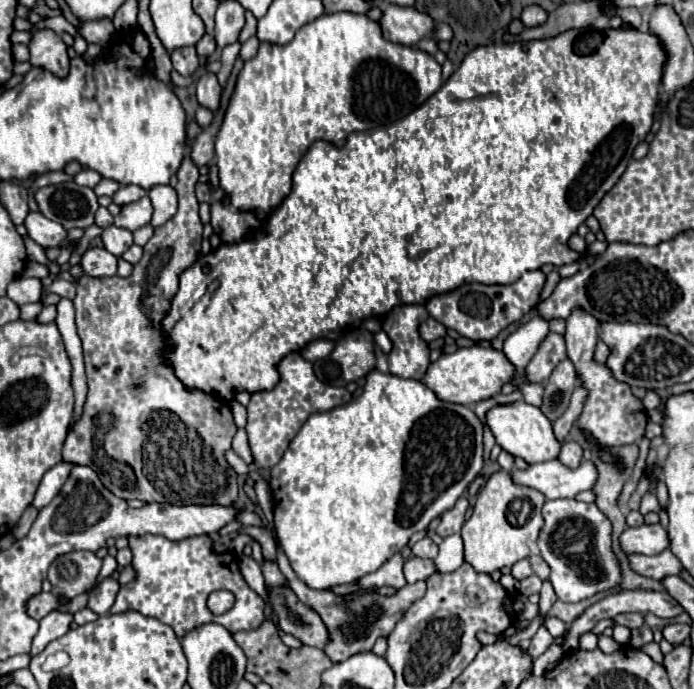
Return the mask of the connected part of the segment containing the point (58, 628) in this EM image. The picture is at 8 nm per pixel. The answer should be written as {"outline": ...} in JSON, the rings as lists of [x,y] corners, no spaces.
{"outline":[[[53,610],[49,612],[45,618],[41,618],[41,626],[39,632],[33,638],[33,646],[31,646],[31,656],[39,654],[51,640],[63,636],[69,630],[69,624],[73,622],[73,614],[65,612],[65,610]]]}

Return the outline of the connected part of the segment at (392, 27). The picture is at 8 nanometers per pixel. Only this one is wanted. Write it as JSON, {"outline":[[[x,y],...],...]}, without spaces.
{"outline":[[[383,4],[379,20],[385,40],[403,46],[415,46],[421,38],[433,36],[433,20],[415,8],[397,8],[397,4]]]}

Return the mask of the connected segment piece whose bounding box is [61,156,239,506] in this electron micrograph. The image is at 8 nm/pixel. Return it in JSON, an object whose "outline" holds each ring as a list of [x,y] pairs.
{"outline":[[[185,156],[177,178],[179,182],[175,190],[179,194],[179,210],[169,222],[155,228],[153,238],[143,246],[143,258],[135,264],[133,274],[127,278],[81,276],[77,280],[77,296],[73,304],[77,312],[77,334],[83,342],[89,392],[83,404],[83,414],[71,424],[61,454],[63,462],[93,468],[103,486],[123,500],[137,498],[141,502],[169,502],[177,506],[233,504],[239,494],[237,472],[225,460],[225,450],[231,448],[237,430],[231,408],[213,394],[185,388],[163,358],[167,344],[161,322],[169,314],[173,294],[179,288],[179,274],[199,260],[203,234],[199,204],[193,190],[199,170],[189,156]]]}

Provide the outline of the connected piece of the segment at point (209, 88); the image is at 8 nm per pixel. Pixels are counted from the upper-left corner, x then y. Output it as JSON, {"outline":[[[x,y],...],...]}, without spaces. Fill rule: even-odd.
{"outline":[[[213,72],[201,74],[201,78],[197,82],[197,100],[201,106],[205,106],[209,110],[215,110],[219,106],[221,86],[219,86],[217,76]]]}

